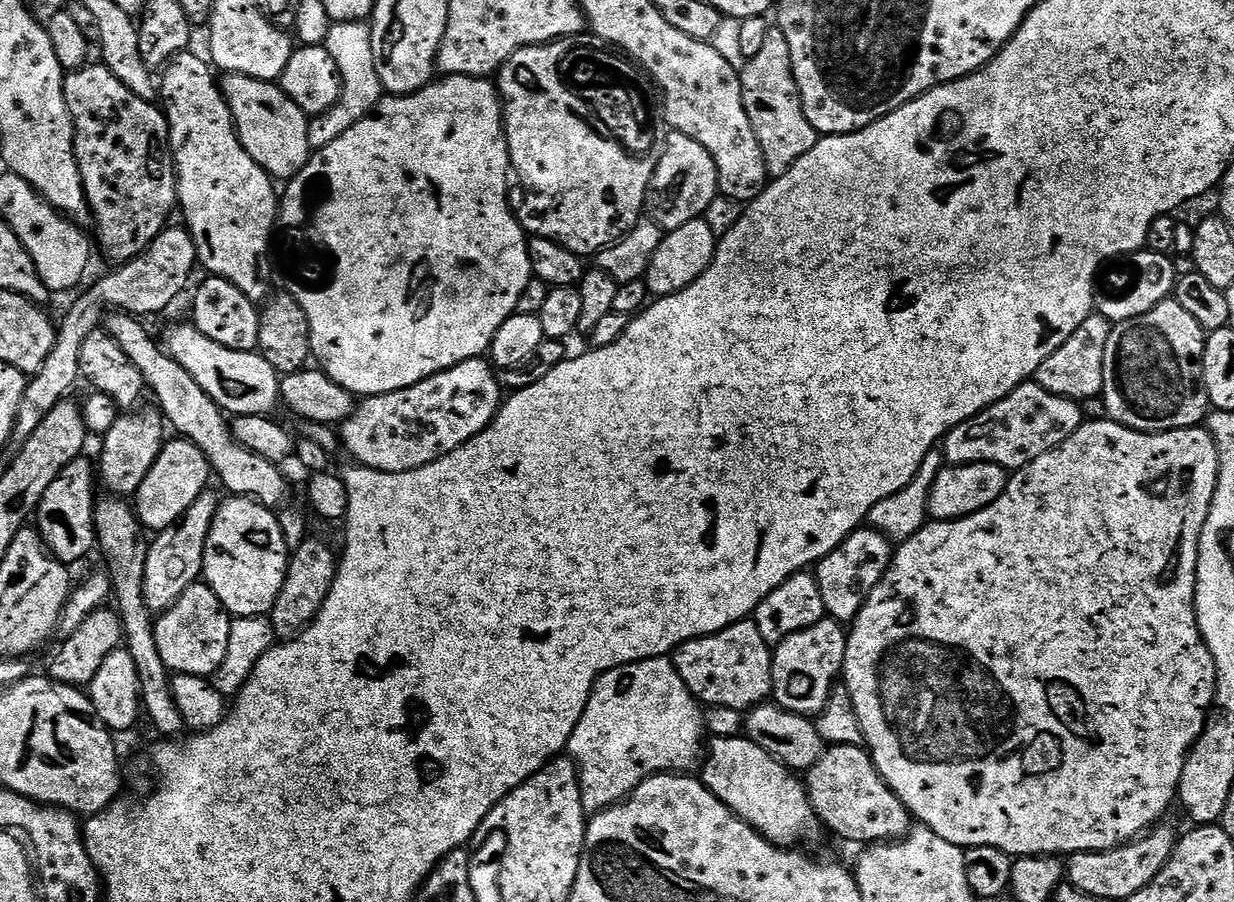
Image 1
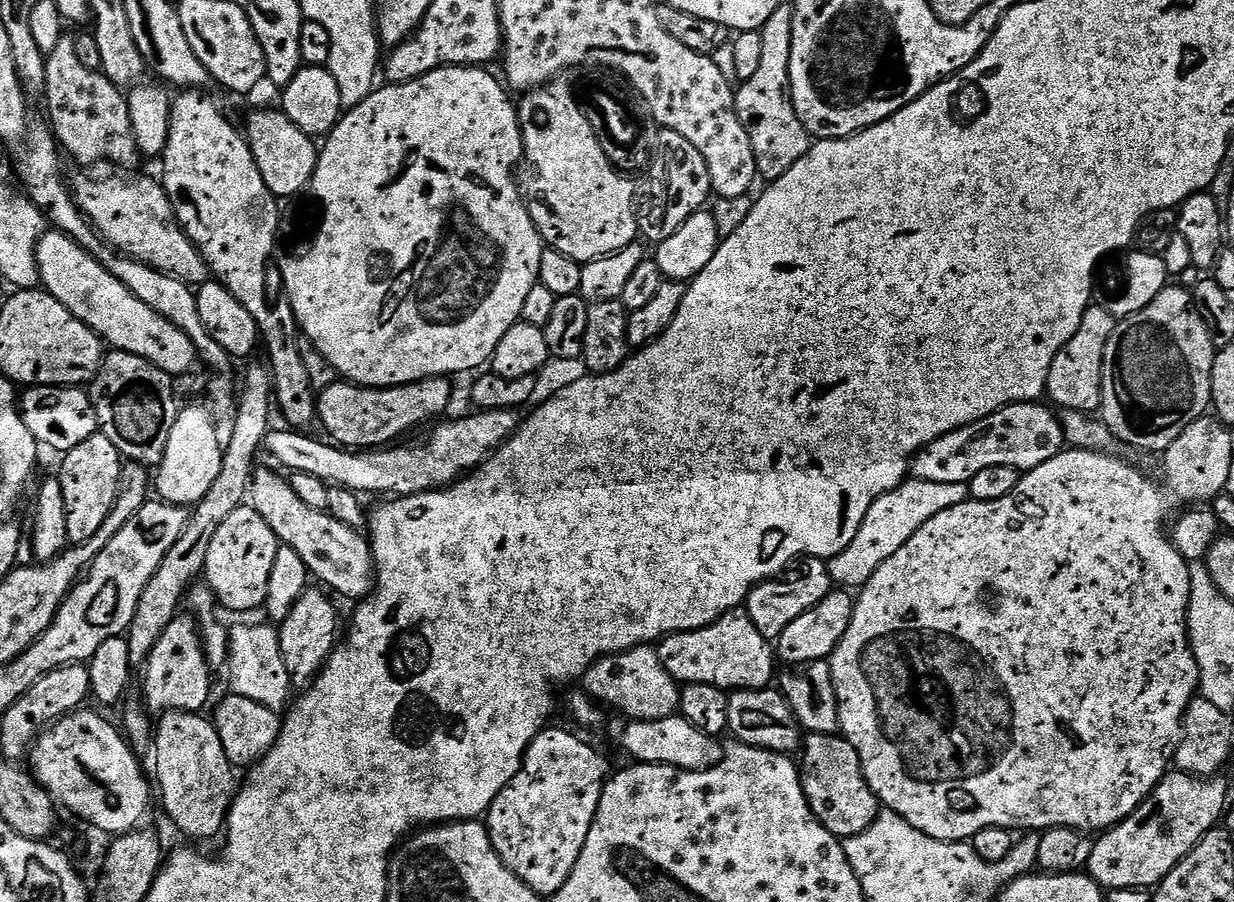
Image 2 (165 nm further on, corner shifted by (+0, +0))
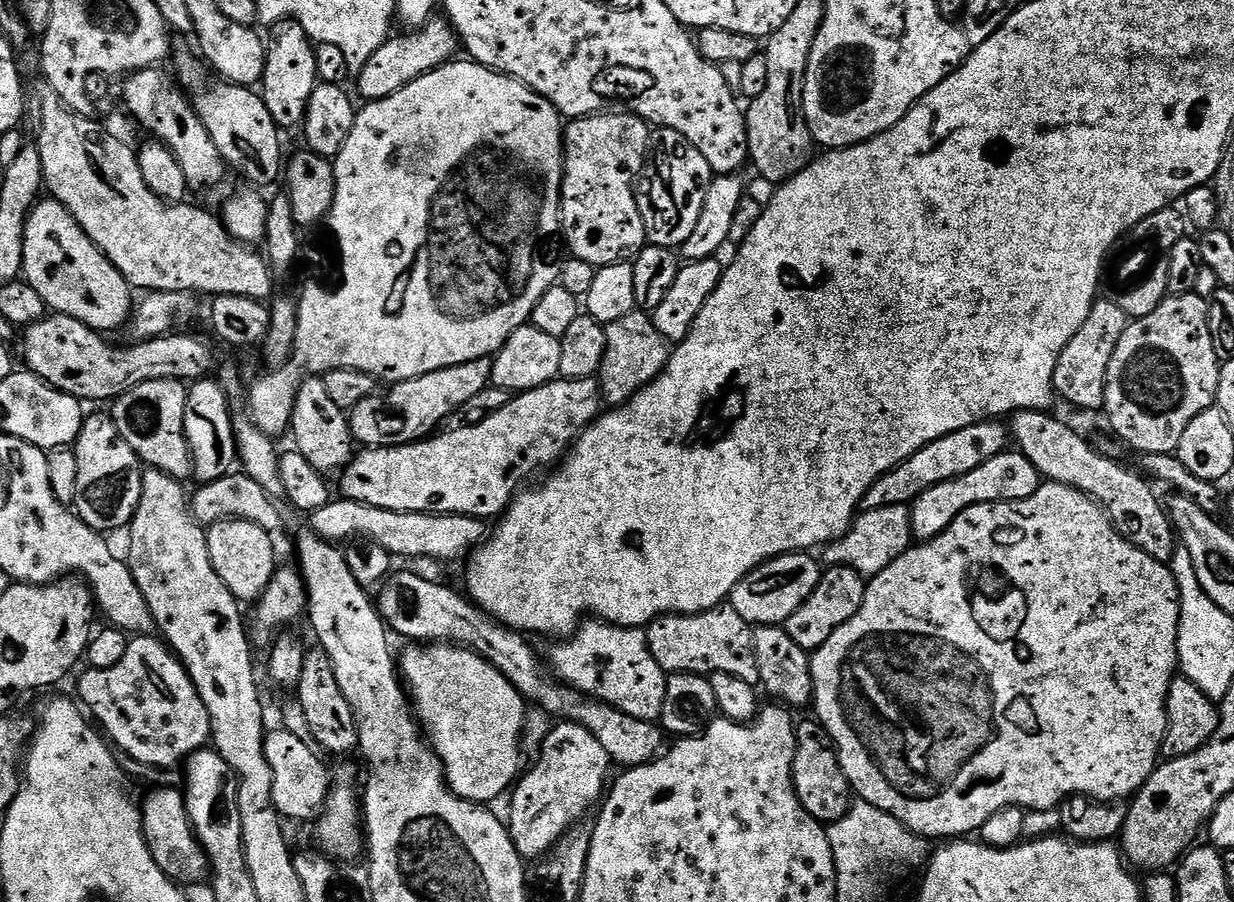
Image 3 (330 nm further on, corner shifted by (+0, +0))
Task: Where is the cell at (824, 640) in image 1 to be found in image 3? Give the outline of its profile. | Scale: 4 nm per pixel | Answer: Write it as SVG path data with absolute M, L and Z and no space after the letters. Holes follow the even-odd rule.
M844 564L825 567L820 573L818 586L814 586L814 594L810 594L810 598L806 598L806 602L802 602L794 614L790 614L783 628L790 638L794 638L794 642L798 642L798 646L802 646L802 650L810 654L817 652L828 641L830 634L838 630L838 626L850 622L850 618L858 614L864 601L865 587L865 577L860 576L858 570L847 568Z

